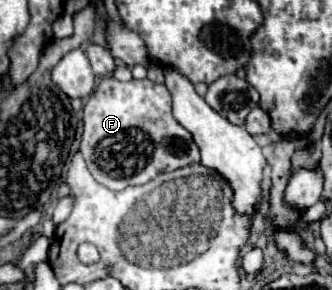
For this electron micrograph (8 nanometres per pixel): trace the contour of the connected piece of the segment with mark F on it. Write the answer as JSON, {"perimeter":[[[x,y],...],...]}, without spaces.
{"perimeter":[[[115,77],[101,79],[83,107],[81,153],[91,175],[113,191],[143,185],[163,171],[175,171],[199,161],[199,149],[191,133],[171,115],[171,95],[167,87],[149,79],[131,79],[127,83]]]}

